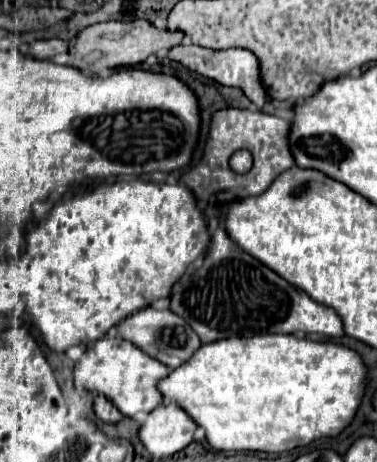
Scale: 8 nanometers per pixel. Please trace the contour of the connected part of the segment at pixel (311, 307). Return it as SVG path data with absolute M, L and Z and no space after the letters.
M224 221L214 223L214 235L210 251L204 259L200 259L194 267L186 271L186 275L172 289L172 305L170 309L180 317L186 317L190 327L200 335L202 343L228 339L228 337L252 337L260 333L324 333L328 337L344 337L344 323L340 315L332 307L324 307L312 301L300 287L288 283L278 273L268 269L256 257L248 255L240 249L226 233Z

